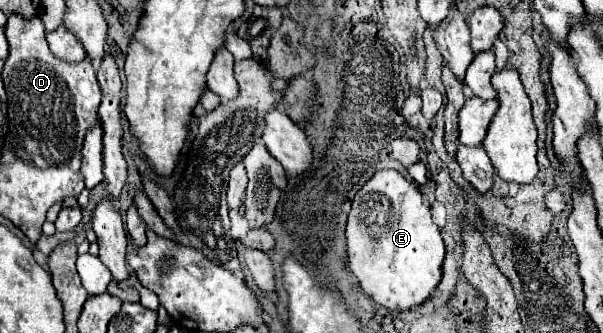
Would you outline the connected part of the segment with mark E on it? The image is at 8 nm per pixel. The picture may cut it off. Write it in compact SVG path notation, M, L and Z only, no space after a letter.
M379 170L373 178L355 194L347 222L347 254L349 268L361 282L361 288L381 306L389 310L409 310L425 302L435 286L441 282L441 266L445 258L445 244L441 230L431 218L431 208L423 202L423 196L411 180L397 170Z

